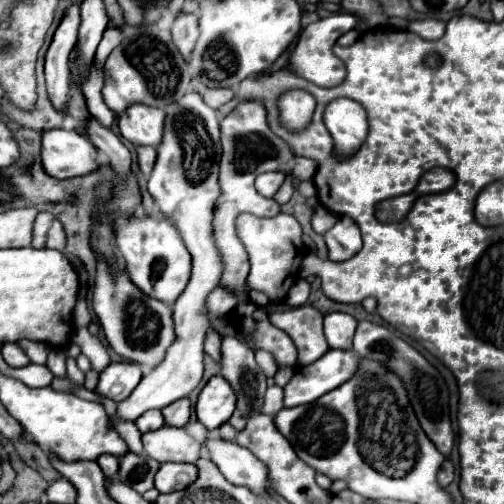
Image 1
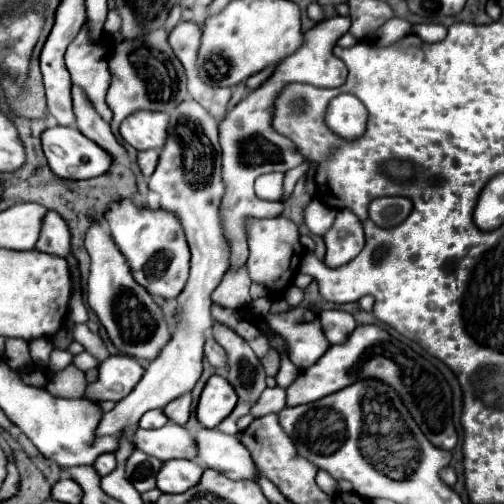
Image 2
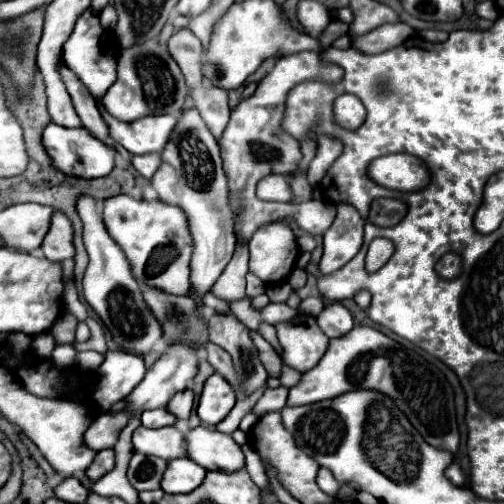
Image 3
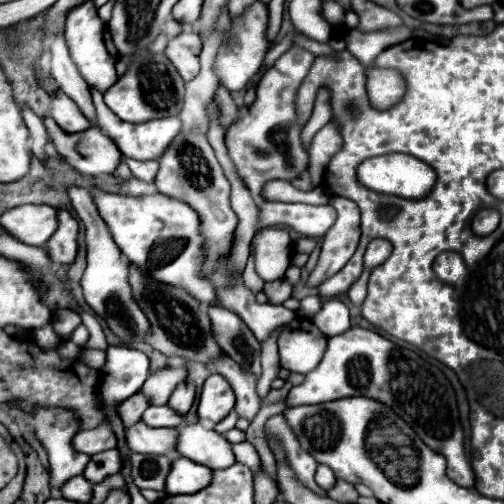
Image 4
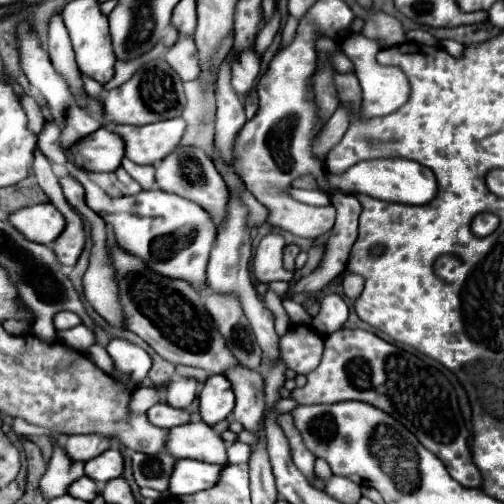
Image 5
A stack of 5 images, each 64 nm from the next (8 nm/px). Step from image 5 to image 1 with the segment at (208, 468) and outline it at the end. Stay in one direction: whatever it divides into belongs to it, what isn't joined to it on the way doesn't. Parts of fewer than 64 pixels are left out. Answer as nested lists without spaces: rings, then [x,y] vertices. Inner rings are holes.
[[[166,462],[160,466],[156,474],[156,488],[160,492],[176,492],[184,490],[198,478],[196,464],[188,462]]]

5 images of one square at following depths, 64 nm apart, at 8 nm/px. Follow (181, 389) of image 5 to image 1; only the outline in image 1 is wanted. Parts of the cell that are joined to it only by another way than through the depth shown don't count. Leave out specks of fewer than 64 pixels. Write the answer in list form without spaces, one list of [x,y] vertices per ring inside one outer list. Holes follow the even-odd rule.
[[[182,398],[182,400],[176,400],[172,404],[168,404],[164,410],[164,420],[166,424],[170,426],[184,426],[190,418],[190,400],[188,398]]]

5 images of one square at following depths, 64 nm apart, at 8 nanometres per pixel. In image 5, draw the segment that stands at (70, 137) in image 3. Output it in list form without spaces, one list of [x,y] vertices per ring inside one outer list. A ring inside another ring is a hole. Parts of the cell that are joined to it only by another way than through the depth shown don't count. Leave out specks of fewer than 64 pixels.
[[[100,128],[80,140],[80,144],[72,148],[70,158],[86,172],[114,172],[124,158],[124,140],[116,132]]]

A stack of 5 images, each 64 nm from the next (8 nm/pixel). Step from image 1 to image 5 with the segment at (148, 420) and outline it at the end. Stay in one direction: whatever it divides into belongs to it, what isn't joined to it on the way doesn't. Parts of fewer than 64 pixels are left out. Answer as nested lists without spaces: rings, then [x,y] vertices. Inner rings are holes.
[[[156,404],[148,410],[148,418],[152,424],[166,430],[166,428],[174,428],[180,424],[188,424],[192,420],[192,414],[188,410],[172,408],[170,404]]]

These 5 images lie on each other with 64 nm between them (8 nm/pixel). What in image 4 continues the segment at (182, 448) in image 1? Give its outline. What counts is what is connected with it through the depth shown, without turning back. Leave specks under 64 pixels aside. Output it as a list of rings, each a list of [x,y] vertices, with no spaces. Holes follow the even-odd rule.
[[[140,420],[134,426],[126,428],[126,442],[132,452],[176,456],[176,448],[172,448],[172,444],[176,444],[174,428],[152,428]]]

